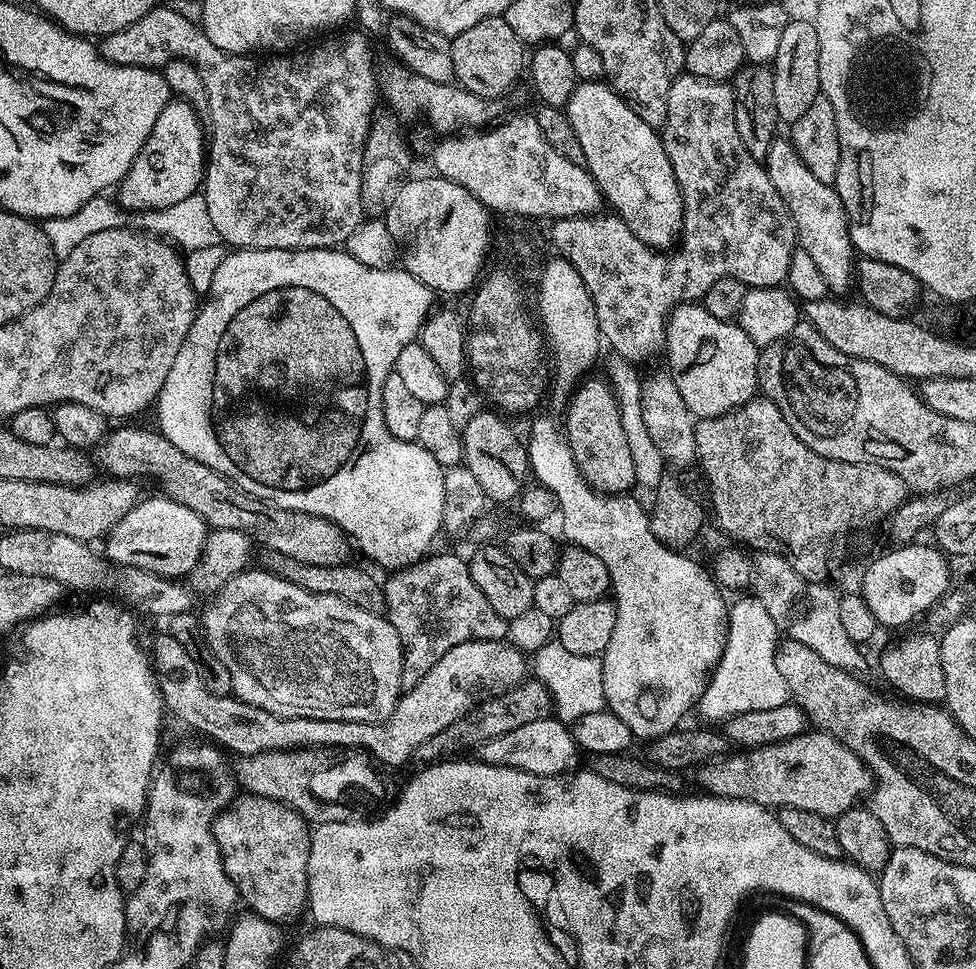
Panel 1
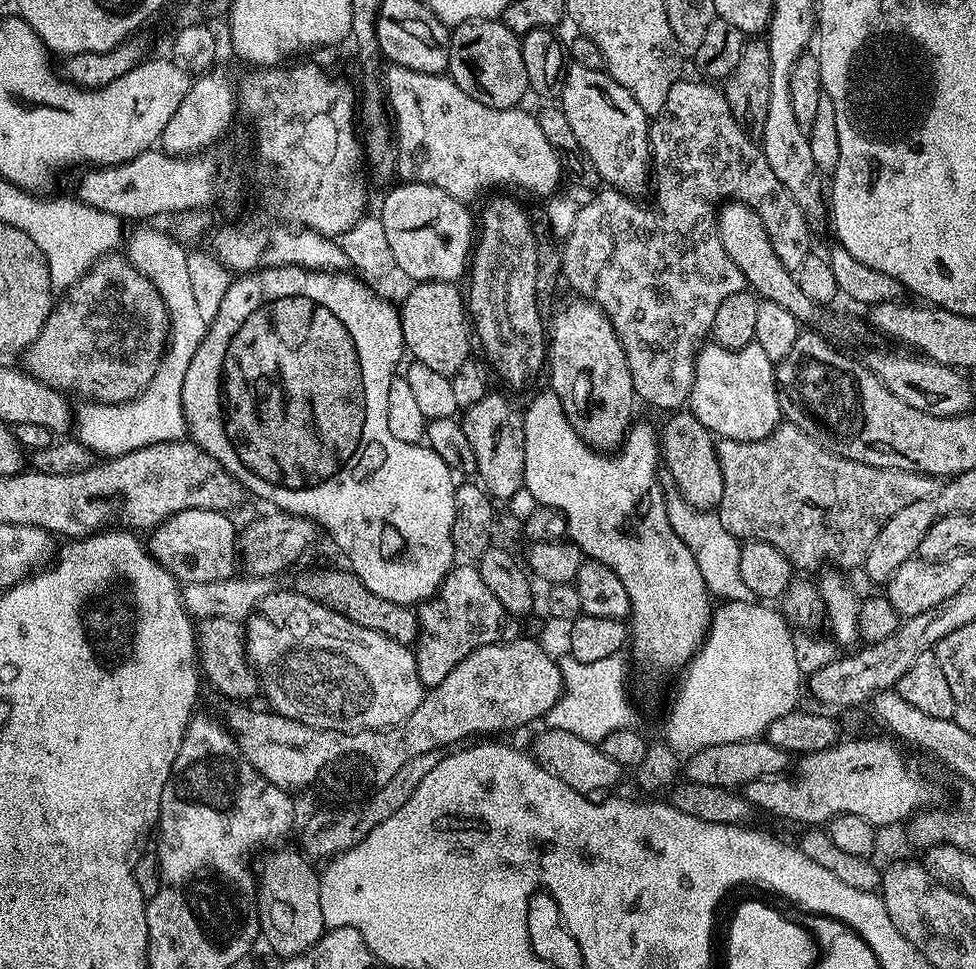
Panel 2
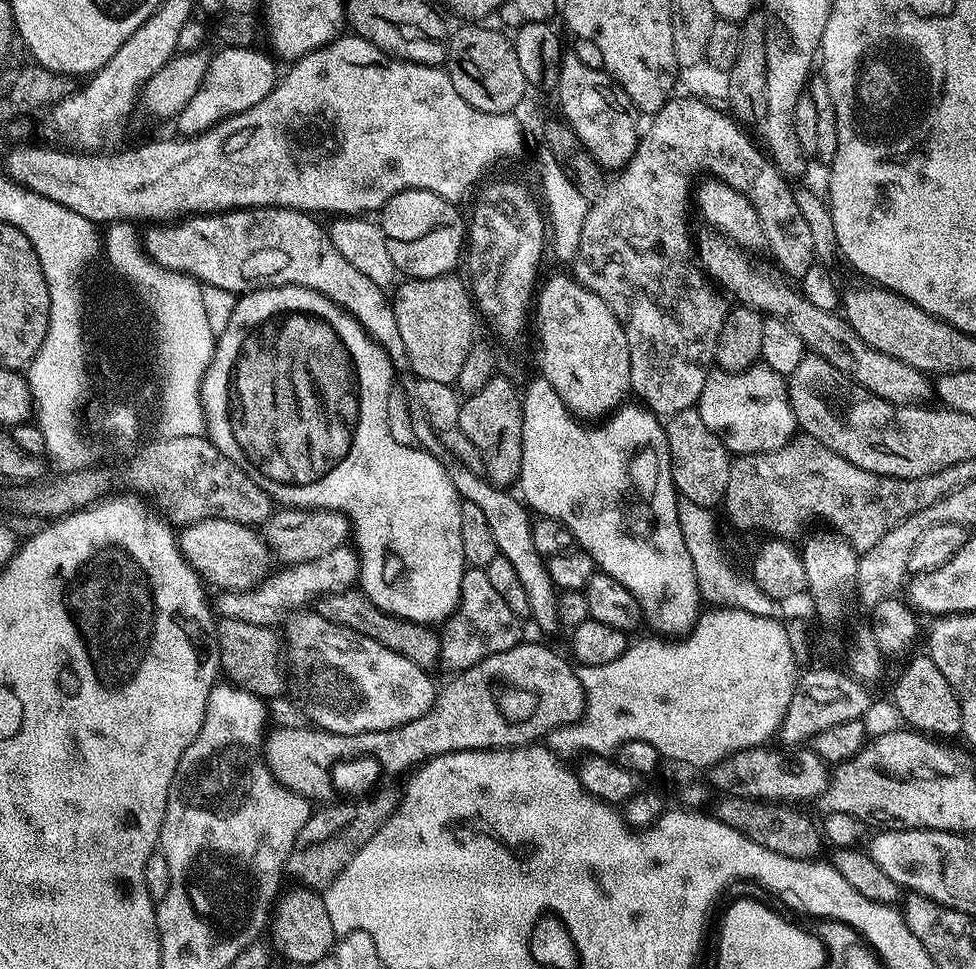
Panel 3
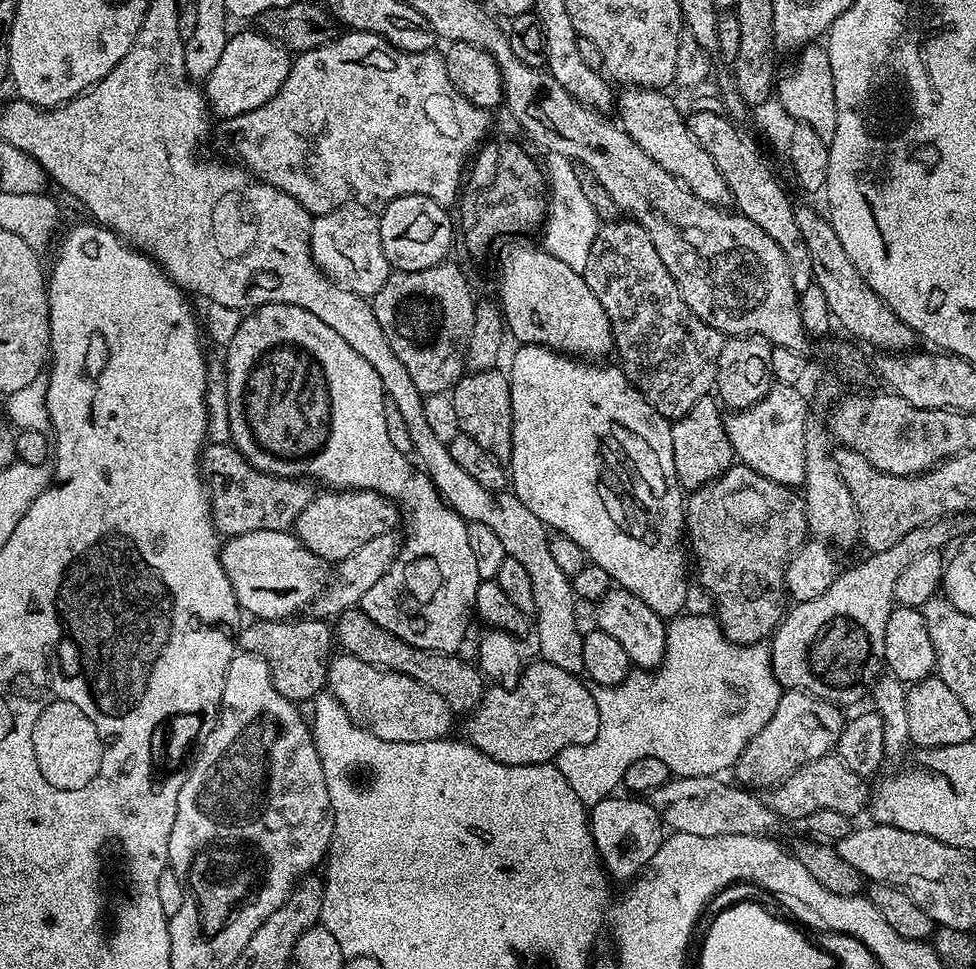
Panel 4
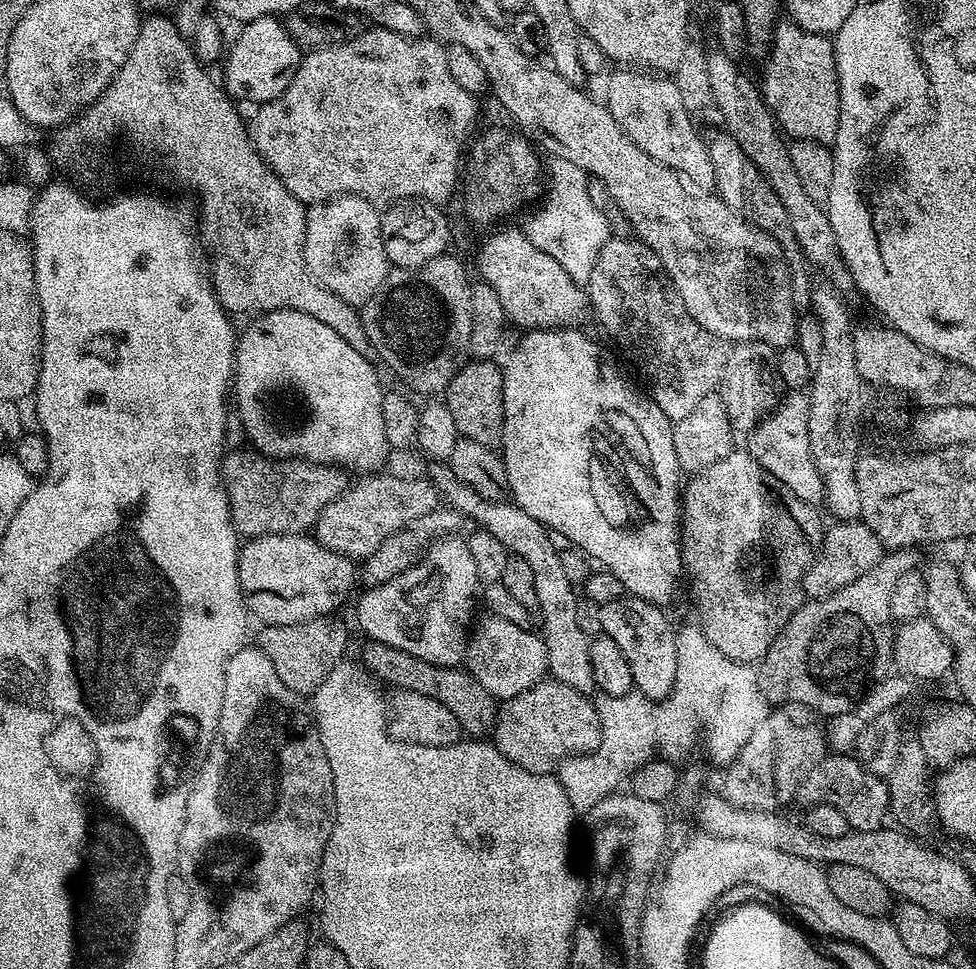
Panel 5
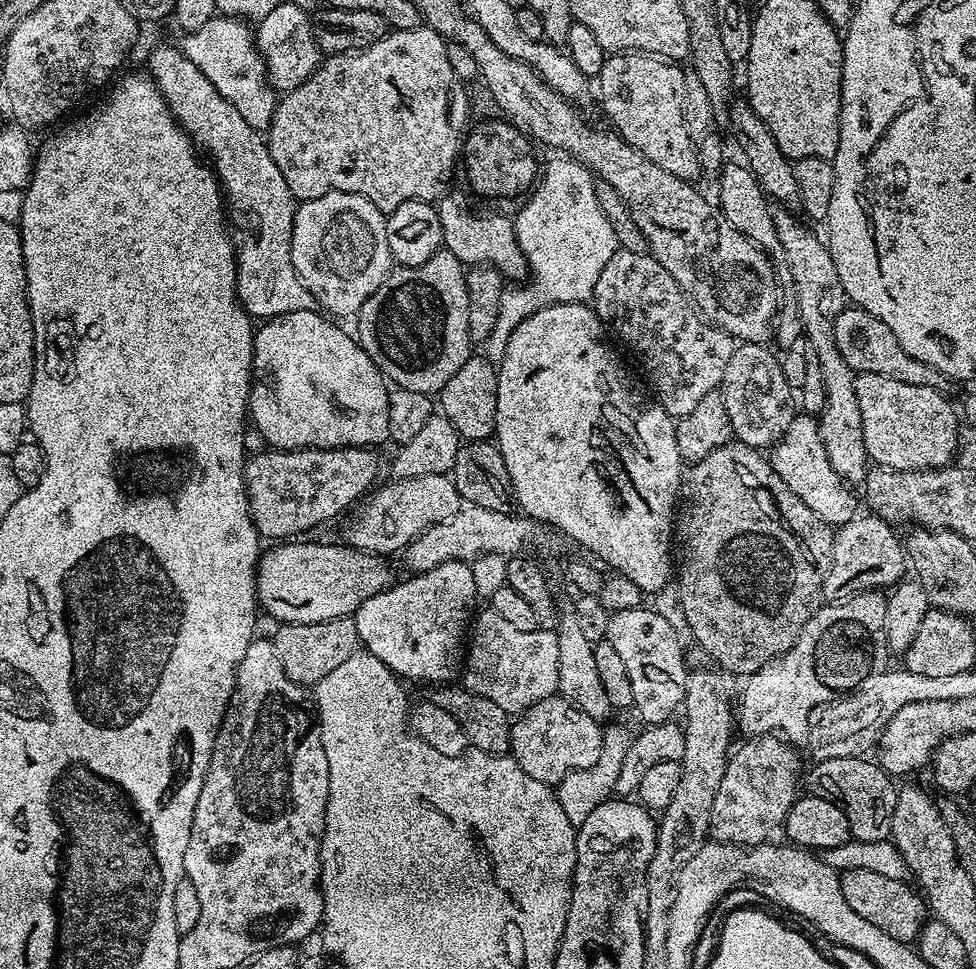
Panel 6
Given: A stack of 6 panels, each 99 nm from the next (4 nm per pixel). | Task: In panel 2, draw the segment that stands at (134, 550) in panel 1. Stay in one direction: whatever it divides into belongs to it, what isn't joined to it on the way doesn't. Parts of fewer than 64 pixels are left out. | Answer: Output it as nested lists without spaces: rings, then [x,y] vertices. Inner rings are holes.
[[[182,510],[151,529],[149,536],[152,537],[147,537],[146,547],[152,553],[152,557],[171,576],[176,577],[181,585],[225,580],[238,572],[238,528],[237,525],[232,525],[232,518],[231,515],[214,510]]]

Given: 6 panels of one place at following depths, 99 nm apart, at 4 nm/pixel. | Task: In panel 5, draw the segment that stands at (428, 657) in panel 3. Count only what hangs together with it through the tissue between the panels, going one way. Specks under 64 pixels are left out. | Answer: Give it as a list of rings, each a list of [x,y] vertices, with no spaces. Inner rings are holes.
[[[368,640],[365,643],[364,660],[362,664],[365,669],[377,681],[385,680],[388,684],[393,684],[393,689],[414,690],[414,694],[426,694],[426,698],[434,698],[434,702],[442,702],[454,718],[458,718],[461,733],[472,738],[484,738],[493,731],[498,704],[494,697],[473,678],[471,672],[463,667],[443,668],[430,662],[422,662],[402,650],[394,650],[394,646],[386,646],[377,640]]]

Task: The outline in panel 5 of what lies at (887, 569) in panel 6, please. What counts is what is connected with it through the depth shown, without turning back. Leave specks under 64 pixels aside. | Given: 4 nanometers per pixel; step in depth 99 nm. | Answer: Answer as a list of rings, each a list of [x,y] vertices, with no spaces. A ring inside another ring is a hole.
[[[848,518],[836,522],[832,532],[825,531],[822,536],[824,549],[819,549],[818,555],[804,572],[803,589],[805,597],[820,600],[824,596],[832,596],[838,590],[850,586],[862,574],[866,574],[886,554],[886,549],[873,532],[859,519]],[[828,532],[828,533],[827,533]]]

